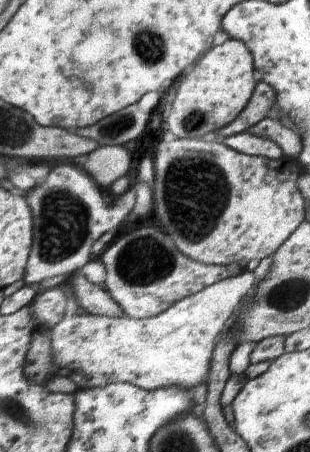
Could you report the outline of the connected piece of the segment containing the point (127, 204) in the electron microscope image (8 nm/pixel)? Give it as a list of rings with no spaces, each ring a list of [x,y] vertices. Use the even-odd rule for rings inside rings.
[[[66,161],[52,167],[48,176],[25,196],[34,222],[33,244],[22,283],[40,284],[52,276],[73,276],[90,261],[95,240],[112,229],[120,232],[118,224],[134,206],[134,188],[136,185],[116,196],[114,204],[109,206],[84,167],[76,168]]]

